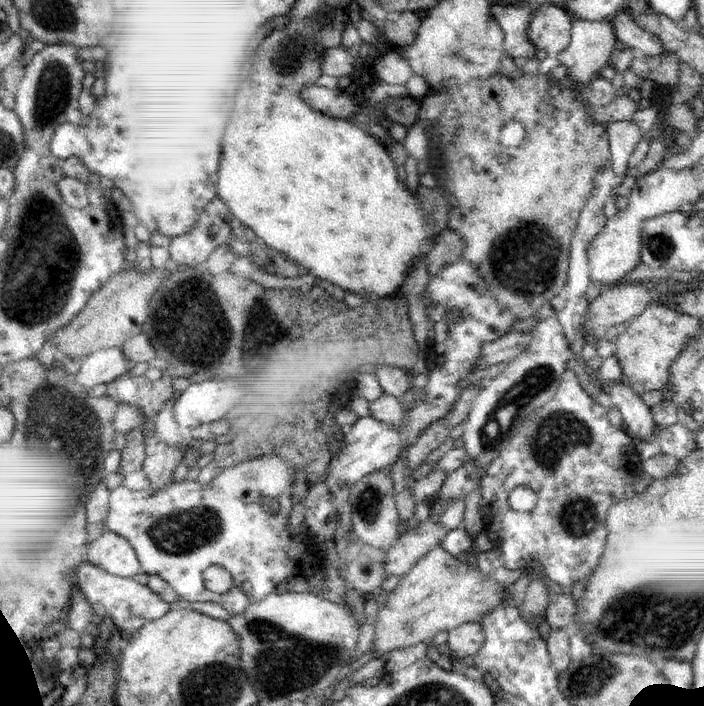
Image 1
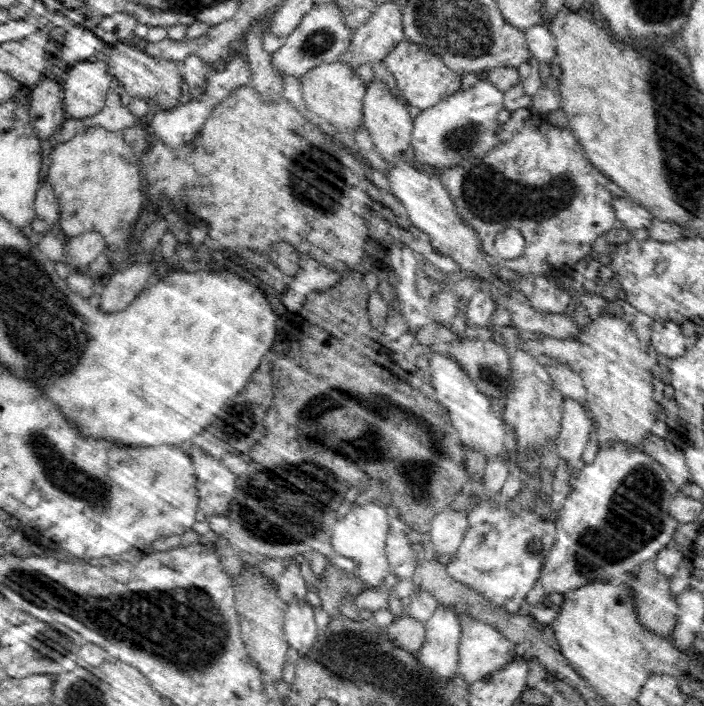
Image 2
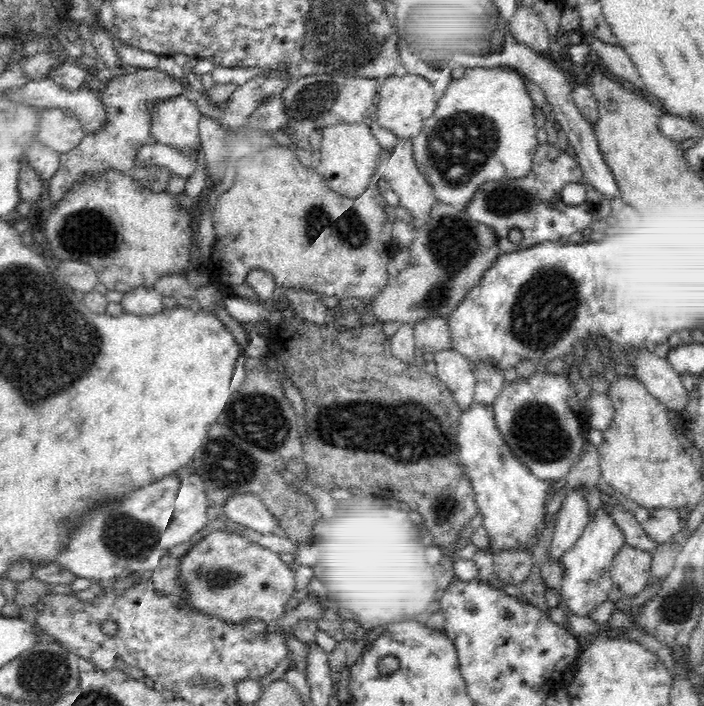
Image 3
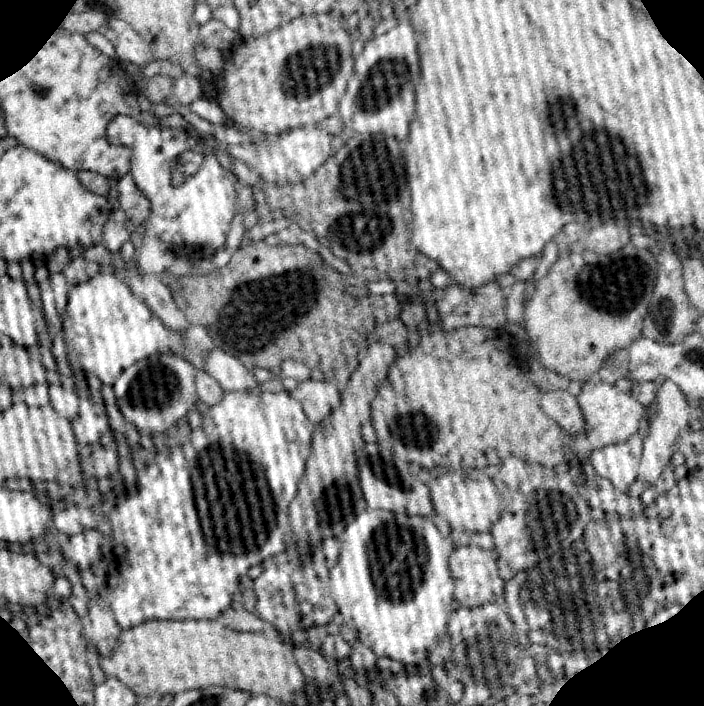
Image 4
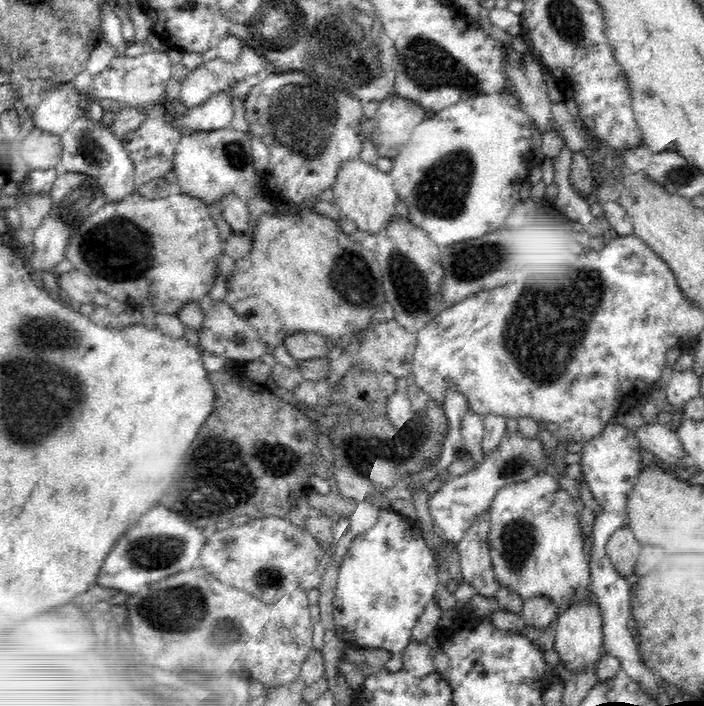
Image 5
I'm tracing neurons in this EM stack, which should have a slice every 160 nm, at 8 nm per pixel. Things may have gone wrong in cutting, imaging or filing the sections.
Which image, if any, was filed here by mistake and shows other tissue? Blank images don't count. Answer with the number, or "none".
none

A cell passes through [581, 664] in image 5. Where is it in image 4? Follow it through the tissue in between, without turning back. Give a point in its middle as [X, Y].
[9, 307]

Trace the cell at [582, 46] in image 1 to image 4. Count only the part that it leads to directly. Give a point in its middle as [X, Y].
[611, 416]

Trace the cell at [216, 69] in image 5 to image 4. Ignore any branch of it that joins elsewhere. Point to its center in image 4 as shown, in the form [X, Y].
[672, 414]

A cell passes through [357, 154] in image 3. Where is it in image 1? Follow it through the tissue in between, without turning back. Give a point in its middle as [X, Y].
[613, 254]

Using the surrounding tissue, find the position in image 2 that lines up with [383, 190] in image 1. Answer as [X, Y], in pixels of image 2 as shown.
[203, 279]

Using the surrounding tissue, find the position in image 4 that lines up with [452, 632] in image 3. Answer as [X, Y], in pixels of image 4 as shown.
[91, 196]

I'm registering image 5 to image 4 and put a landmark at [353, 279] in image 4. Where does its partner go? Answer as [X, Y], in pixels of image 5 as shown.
[294, 417]

